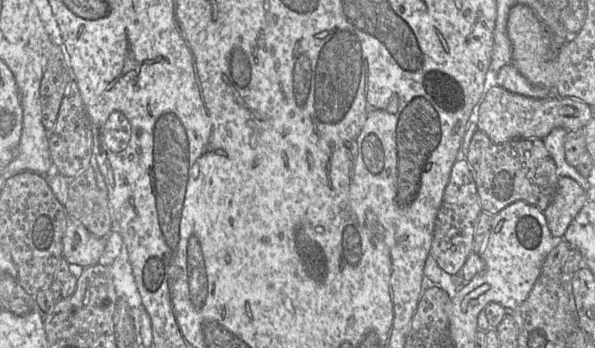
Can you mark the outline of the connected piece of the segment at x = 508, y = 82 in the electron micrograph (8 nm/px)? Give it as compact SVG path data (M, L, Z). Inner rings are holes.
M510 62L497 75L497 85L519 95L543 99L557 97L555 88L547 88L530 83Z

